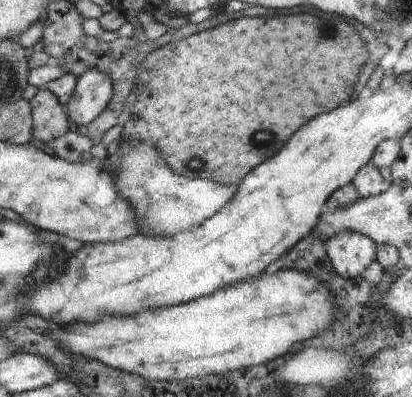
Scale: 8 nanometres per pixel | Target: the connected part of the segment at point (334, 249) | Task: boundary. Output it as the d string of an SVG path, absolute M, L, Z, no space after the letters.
M341 231L325 242L326 251L337 274L346 279L361 277L361 273L377 259L378 245L363 233Z

